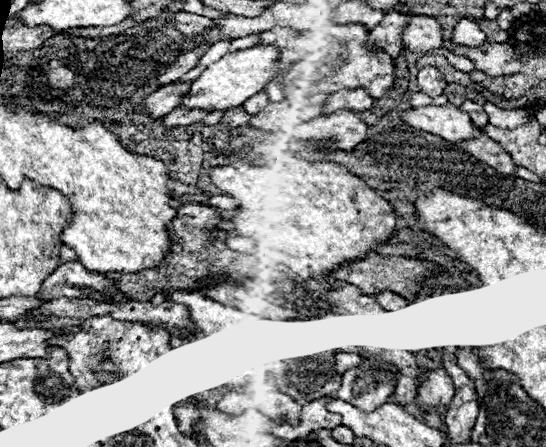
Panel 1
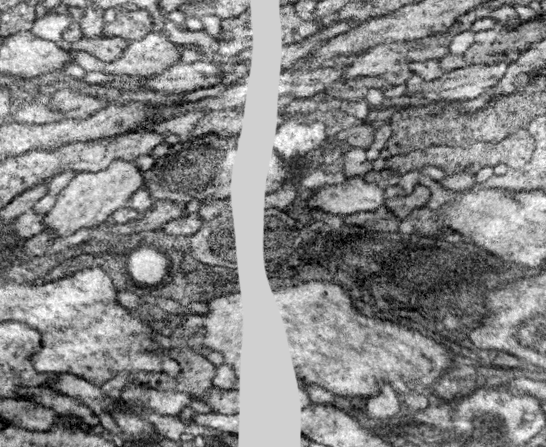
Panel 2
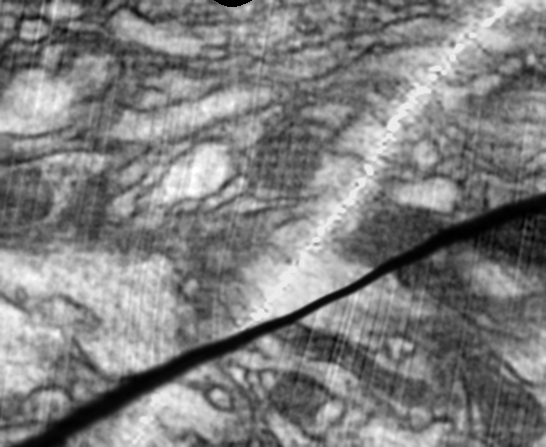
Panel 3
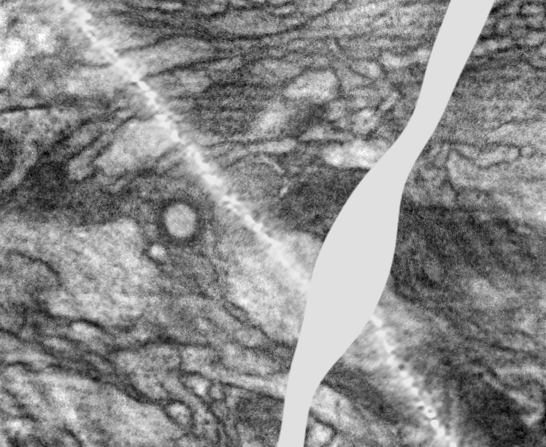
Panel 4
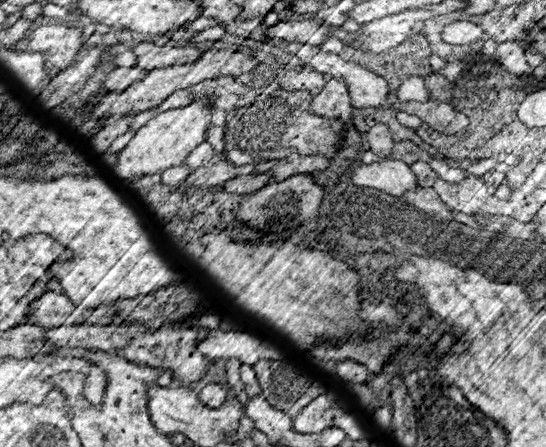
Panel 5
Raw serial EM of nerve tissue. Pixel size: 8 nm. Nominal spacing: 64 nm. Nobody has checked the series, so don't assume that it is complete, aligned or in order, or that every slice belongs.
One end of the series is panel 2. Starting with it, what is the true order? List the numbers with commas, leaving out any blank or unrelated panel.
2, 4, 3, 5, 1

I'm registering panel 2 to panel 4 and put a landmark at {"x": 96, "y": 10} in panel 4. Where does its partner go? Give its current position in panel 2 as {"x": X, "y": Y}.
{"x": 60, "y": 76}

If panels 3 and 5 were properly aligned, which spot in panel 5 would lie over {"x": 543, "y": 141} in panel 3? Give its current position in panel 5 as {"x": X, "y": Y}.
{"x": 490, "y": 130}

